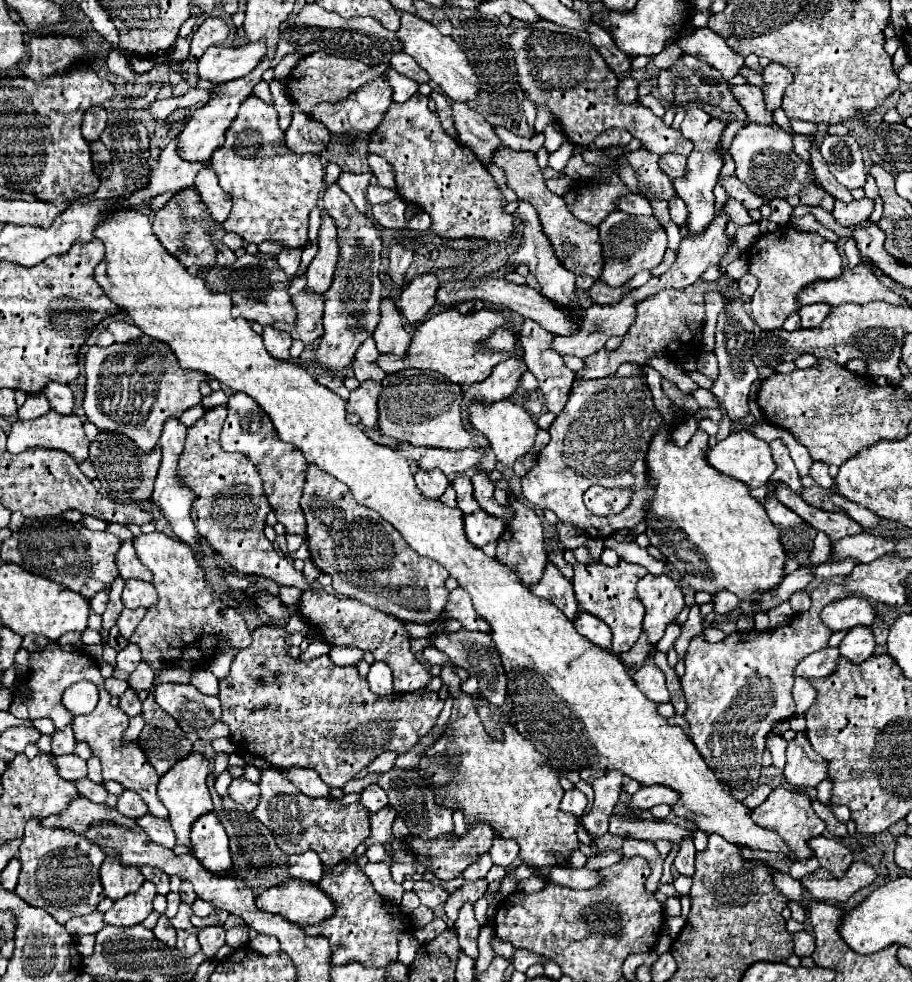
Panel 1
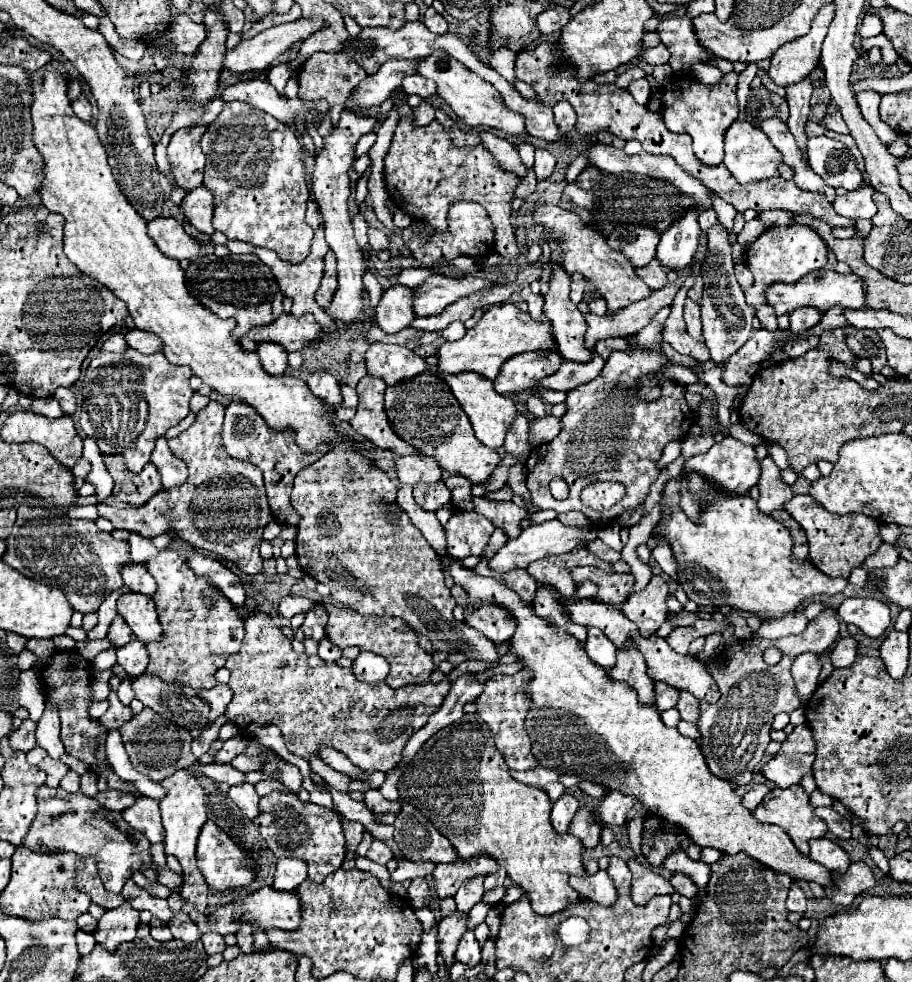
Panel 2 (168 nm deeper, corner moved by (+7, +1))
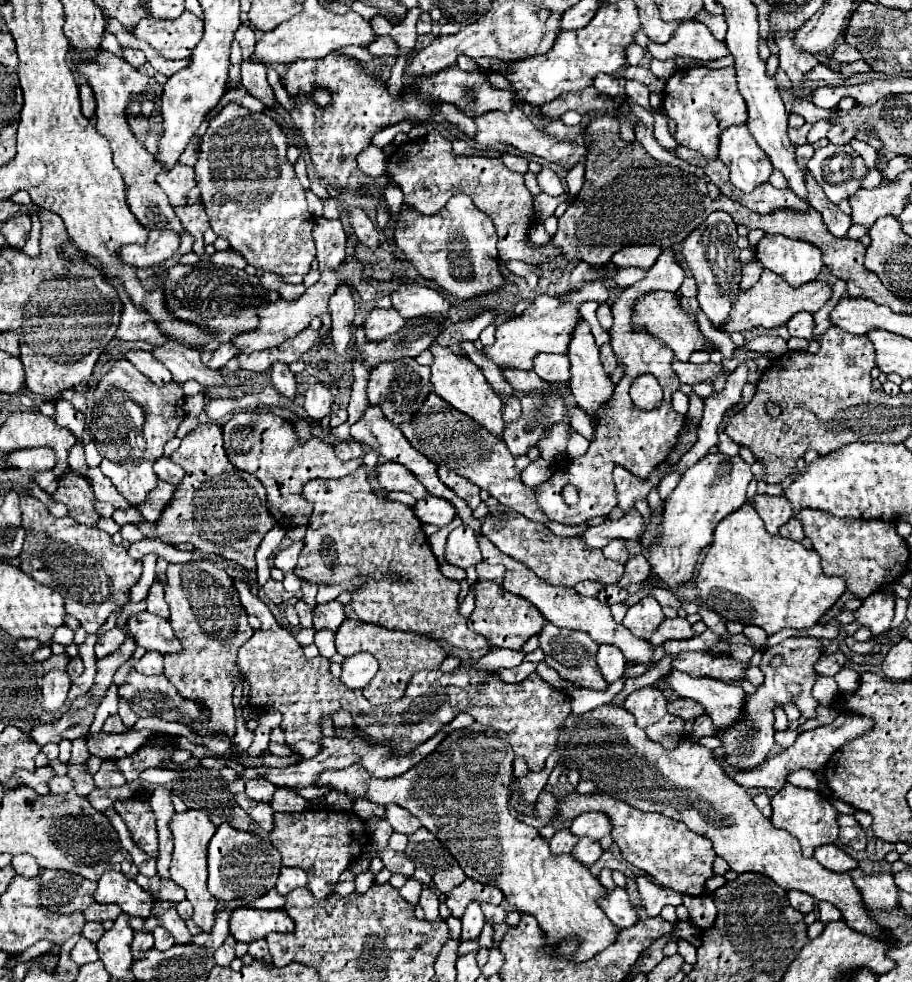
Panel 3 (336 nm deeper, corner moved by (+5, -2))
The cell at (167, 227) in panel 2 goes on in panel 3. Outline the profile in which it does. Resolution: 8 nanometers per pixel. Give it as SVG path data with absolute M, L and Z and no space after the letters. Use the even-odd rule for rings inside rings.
M150 230L146 246L124 246L122 260L138 268L160 266L170 260L180 246L180 234L174 230Z

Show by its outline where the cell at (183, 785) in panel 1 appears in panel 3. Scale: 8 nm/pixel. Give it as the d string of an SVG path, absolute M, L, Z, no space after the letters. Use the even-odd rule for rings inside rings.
M186 810L186 812L176 812L170 820L170 830L174 836L174 852L172 852L172 864L170 864L170 880L174 880L178 886L186 890L186 898L194 906L192 920L206 932L214 926L214 908L218 900L208 892L206 888L206 846L216 830L216 826L208 820L204 812L198 810Z

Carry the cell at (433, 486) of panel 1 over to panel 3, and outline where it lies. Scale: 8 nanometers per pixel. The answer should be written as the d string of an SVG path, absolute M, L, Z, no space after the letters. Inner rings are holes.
M430 494L422 500L418 500L418 504L414 506L414 512L422 524L434 524L434 526L450 524L450 520L456 514L456 510L450 502L446 502L444 498L434 498Z

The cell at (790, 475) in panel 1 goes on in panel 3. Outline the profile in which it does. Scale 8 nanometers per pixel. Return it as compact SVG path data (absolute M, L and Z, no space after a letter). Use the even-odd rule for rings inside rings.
M756 494L752 504L760 514L760 518L764 520L764 526L770 534L778 534L778 528L792 518L792 506L784 496Z

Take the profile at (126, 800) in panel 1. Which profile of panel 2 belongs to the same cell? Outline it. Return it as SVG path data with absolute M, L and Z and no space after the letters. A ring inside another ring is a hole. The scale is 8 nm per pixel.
M106 789L106 791L98 791L94 797L102 807L110 809L110 811L124 811L126 807L130 807L136 797L128 791L120 791L120 789Z

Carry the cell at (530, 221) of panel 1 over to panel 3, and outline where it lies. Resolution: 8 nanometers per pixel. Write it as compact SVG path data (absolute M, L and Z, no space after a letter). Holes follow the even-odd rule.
M578 320L576 328L572 332L572 340L570 340L566 354L570 358L570 390L572 390L578 406L584 408L590 418L594 418L596 412L610 400L614 384L608 380L602 364L598 362L598 346L594 342L594 336L592 336L586 320Z

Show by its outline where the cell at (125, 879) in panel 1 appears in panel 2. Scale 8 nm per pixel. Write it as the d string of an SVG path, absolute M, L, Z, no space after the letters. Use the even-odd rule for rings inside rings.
M88 859L86 863L84 861L76 863L76 887L78 887L78 891L88 893L92 903L96 903L104 909L116 909L124 903L122 895L116 895L116 893L110 893L104 889L104 885L98 877L94 859Z

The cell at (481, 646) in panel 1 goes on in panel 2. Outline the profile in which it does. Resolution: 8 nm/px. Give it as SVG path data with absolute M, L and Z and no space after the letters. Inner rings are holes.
M334 447L330 455L324 455L324 459L304 467L296 475L292 487L292 507L302 515L296 537L296 557L300 561L300 569L318 583L328 585L336 601L344 607L352 607L360 615L402 617L418 635L430 637L434 649L438 651L462 651L472 659L498 661L496 643L480 635L480 631L454 619L452 609L456 607L456 601L444 585L440 559L424 535L412 525L404 511L400 515L400 527L392 527L392 523L388 523L388 511L384 511L384 507L396 505L396 491L396 485L382 469L370 465L366 457L356 451L348 451L346 447Z

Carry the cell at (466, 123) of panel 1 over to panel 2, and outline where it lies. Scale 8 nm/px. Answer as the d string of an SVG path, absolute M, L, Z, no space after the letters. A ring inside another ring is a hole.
M480 133L480 137L482 137L484 147L498 159L502 169L520 173L520 177L526 175L526 167L524 167L522 159L520 159L520 155L518 155L518 151L516 151L516 147L512 143L508 143L502 137L496 137L492 133Z

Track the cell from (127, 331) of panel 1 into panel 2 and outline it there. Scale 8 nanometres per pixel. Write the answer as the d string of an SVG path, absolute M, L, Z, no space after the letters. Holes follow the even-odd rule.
M132 329L132 331L126 331L124 333L128 345L140 353L146 353L146 355L152 355L152 353L160 353L162 347L160 347L160 339L156 339L156 335L148 333L148 331L140 331L140 329Z

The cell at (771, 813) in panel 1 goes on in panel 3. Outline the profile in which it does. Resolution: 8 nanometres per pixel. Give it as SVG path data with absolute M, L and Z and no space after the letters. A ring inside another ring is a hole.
M786 784L776 796L772 796L772 818L770 822L776 828L782 828L790 832L794 838L798 838L802 846L802 854L806 858L812 856L814 848L822 844L830 844L838 838L838 824L836 824L836 808L818 792L818 790L804 790L796 788L792 784Z

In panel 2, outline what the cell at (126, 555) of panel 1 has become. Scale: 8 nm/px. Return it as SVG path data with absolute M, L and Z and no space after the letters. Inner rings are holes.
M140 563L126 565L122 569L122 577L124 577L124 585L128 585L132 591L148 595L148 597L154 597L154 593L156 593L156 581L146 571L144 565L140 565Z

